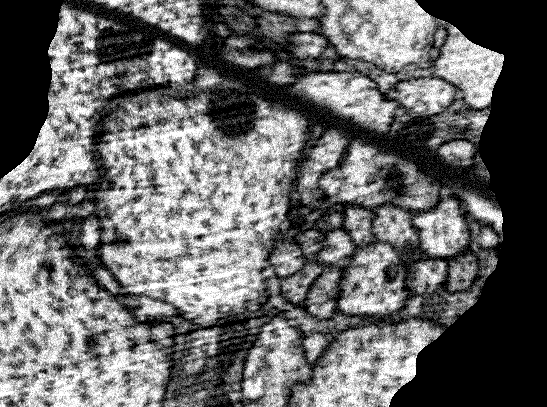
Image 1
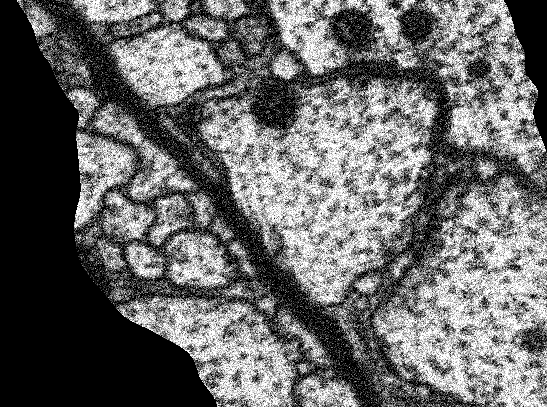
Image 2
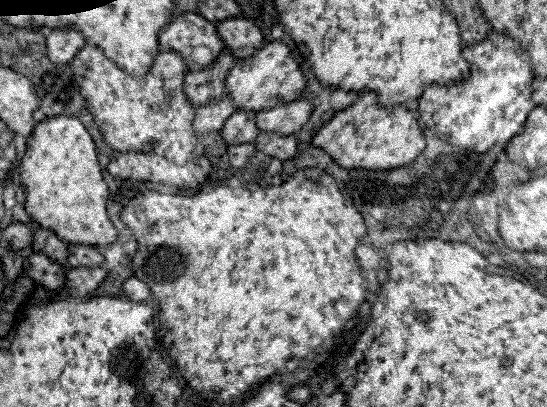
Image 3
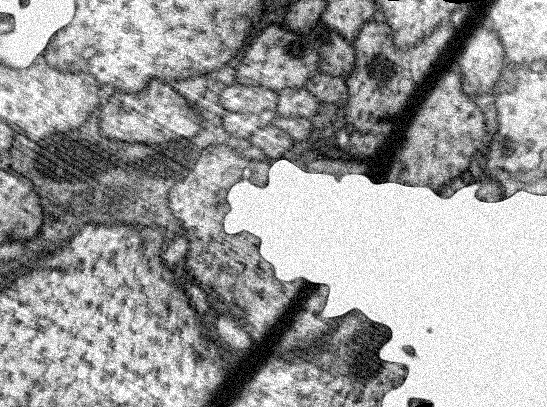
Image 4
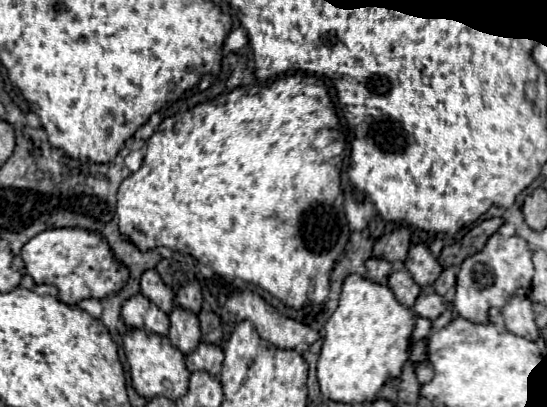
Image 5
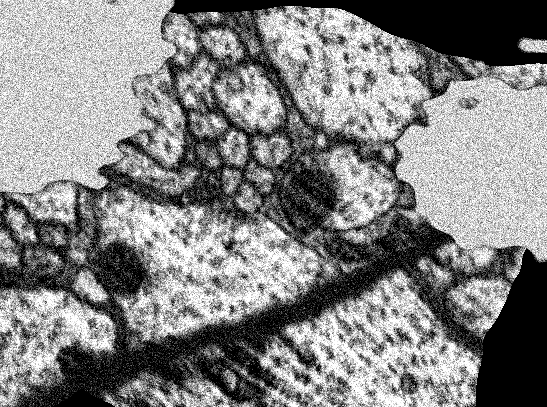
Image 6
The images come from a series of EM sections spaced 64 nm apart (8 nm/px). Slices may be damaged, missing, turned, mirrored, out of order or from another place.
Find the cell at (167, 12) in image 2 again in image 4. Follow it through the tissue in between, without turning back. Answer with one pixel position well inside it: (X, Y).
(485, 196)

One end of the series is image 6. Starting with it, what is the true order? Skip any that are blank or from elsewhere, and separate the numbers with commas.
6, 2, 5, 3, 1, 4

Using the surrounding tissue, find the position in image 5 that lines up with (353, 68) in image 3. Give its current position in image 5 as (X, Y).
(78, 328)

